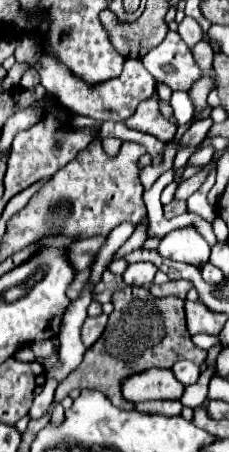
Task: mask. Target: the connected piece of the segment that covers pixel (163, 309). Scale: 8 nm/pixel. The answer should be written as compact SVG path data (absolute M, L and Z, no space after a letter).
M126 286L114 292L112 304L114 304L114 310L108 316L106 330L96 340L96 344L86 350L82 364L64 382L58 384L56 398L54 398L56 402L66 398L66 394L74 388L90 388L106 394L114 406L122 410L132 410L134 404L126 402L120 394L122 378L150 370L154 366L172 368L174 362L178 360L190 360L198 366L204 364L206 352L194 346L186 330L184 300L176 296L156 298L150 294L148 288Z

